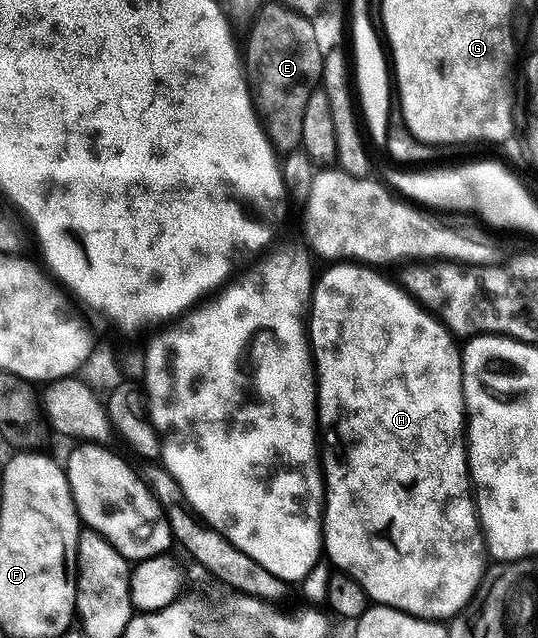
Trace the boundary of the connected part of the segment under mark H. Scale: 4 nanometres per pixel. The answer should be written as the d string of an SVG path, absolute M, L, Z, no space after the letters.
M350 260L331 264L314 283L309 303L309 341L315 363L315 395L317 396L317 426L321 431L321 469L325 483L323 503L323 549L326 561L335 570L343 570L361 588L365 588L372 603L397 608L418 618L450 620L467 607L467 601L477 592L489 565L489 555L483 544L483 530L475 512L471 473L467 467L467 412L463 405L463 355L450 330L428 310L424 310L398 281L386 278L386 273L366 264Z

